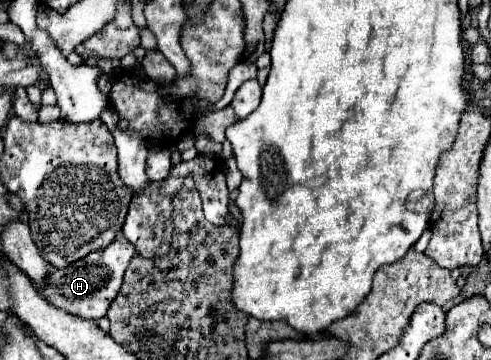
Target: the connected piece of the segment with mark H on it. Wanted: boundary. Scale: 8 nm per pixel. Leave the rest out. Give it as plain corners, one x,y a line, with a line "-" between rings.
119,237
109,247
93,251
87,257
71,263
69,267
57,269
57,267
49,265
49,275
45,277
45,283
43,283
45,287
37,287
37,293
43,299
47,299
51,305
55,305
75,317
97,321
97,319
105,317
111,301
119,293
123,273
133,255
135,255
135,247
129,241

